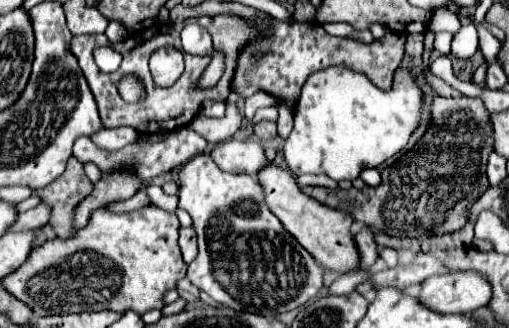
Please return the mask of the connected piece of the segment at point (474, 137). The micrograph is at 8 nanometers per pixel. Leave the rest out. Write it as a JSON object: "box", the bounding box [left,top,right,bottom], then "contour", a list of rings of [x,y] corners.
{"box":[301,97,493,237],"contour":[[[433,97],[431,125],[421,141],[381,171],[381,185],[363,189],[301,187],[305,195],[351,213],[365,223],[393,237],[427,237],[461,229],[469,207],[487,189],[487,157],[493,151],[493,125],[485,103],[479,97]]]}

